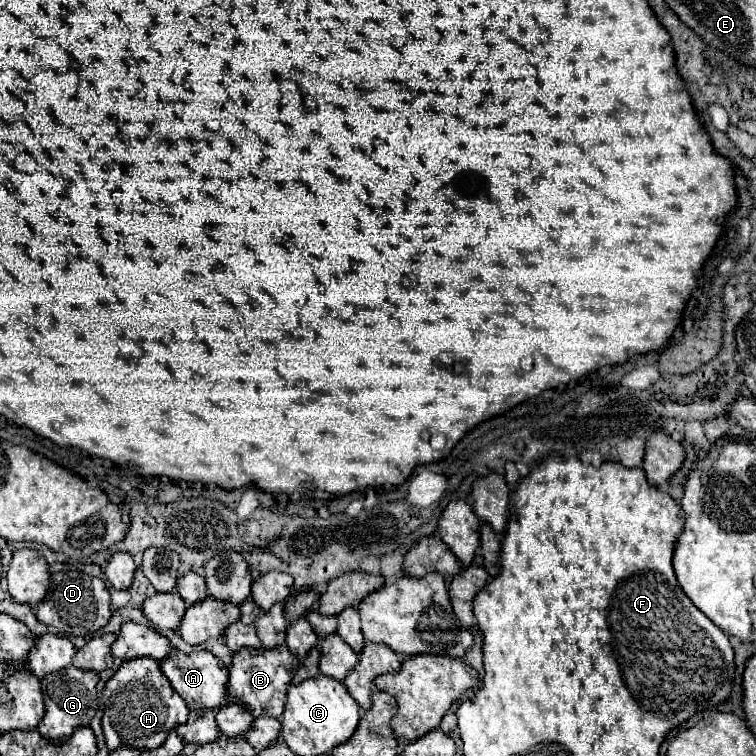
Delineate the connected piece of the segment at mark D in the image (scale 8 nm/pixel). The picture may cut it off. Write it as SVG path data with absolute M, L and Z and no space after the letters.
M60 571L52 575L50 591L46 599L38 603L36 615L42 623L54 625L64 635L94 635L98 633L110 619L110 593L102 579L88 575L88 573L74 573L74 571Z

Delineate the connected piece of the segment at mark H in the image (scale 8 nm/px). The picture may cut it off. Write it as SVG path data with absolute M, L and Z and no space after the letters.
M142 657L122 661L112 679L106 681L102 699L106 707L102 715L102 731L106 745L112 751L118 747L134 747L138 751L160 747L178 723L186 723L190 713L186 703L182 703L182 697L172 691L170 683L166 683L158 661Z

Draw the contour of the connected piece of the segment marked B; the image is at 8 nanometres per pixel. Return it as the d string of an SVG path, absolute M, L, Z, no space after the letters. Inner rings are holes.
M286 643L274 649L240 649L232 655L232 667L228 671L228 693L238 699L254 717L270 715L280 719L286 701L286 685L292 681L294 665L298 667L298 659L294 663L294 655L288 651Z

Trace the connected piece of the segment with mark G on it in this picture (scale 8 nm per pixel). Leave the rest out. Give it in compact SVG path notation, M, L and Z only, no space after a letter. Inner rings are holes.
M66 667L62 671L50 673L42 679L42 695L44 695L44 717L38 723L38 731L44 739L52 743L66 743L70 735L84 725L90 725L90 719L94 717L98 709L96 697L96 683L98 675L94 671L82 671L78 667Z

